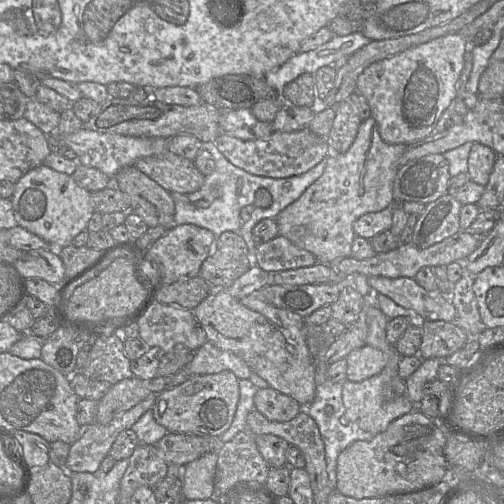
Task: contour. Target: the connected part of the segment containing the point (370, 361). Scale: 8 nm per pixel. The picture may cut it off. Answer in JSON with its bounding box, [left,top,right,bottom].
[346,345,386,382]

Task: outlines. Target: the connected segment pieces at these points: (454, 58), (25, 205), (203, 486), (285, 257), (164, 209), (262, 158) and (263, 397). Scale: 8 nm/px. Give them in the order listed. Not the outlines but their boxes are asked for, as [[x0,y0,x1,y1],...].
[[356,33,467,145],[11,164,94,249],[183,452,218,500],[256,235,318,272],[115,166,176,227],[215,128,329,178],[254,387,302,422]]

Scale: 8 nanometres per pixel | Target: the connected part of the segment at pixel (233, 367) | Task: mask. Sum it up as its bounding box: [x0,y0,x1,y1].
[183,342,253,379]

